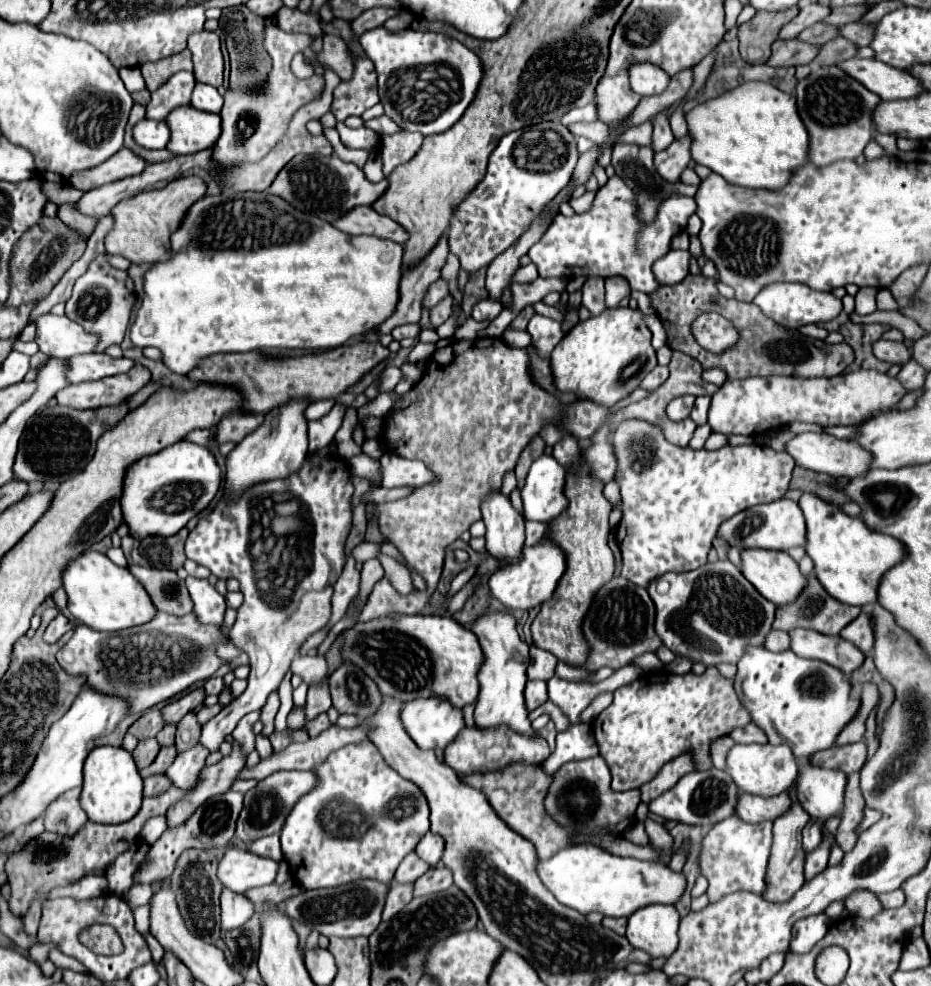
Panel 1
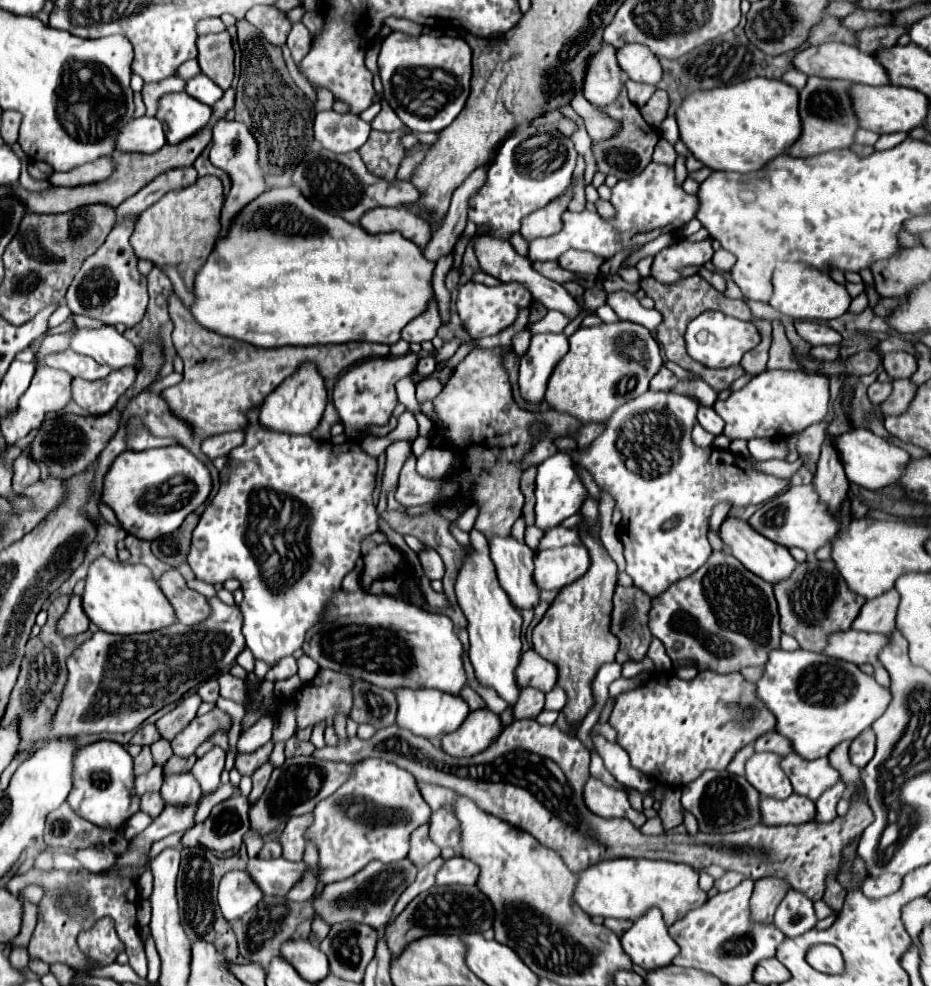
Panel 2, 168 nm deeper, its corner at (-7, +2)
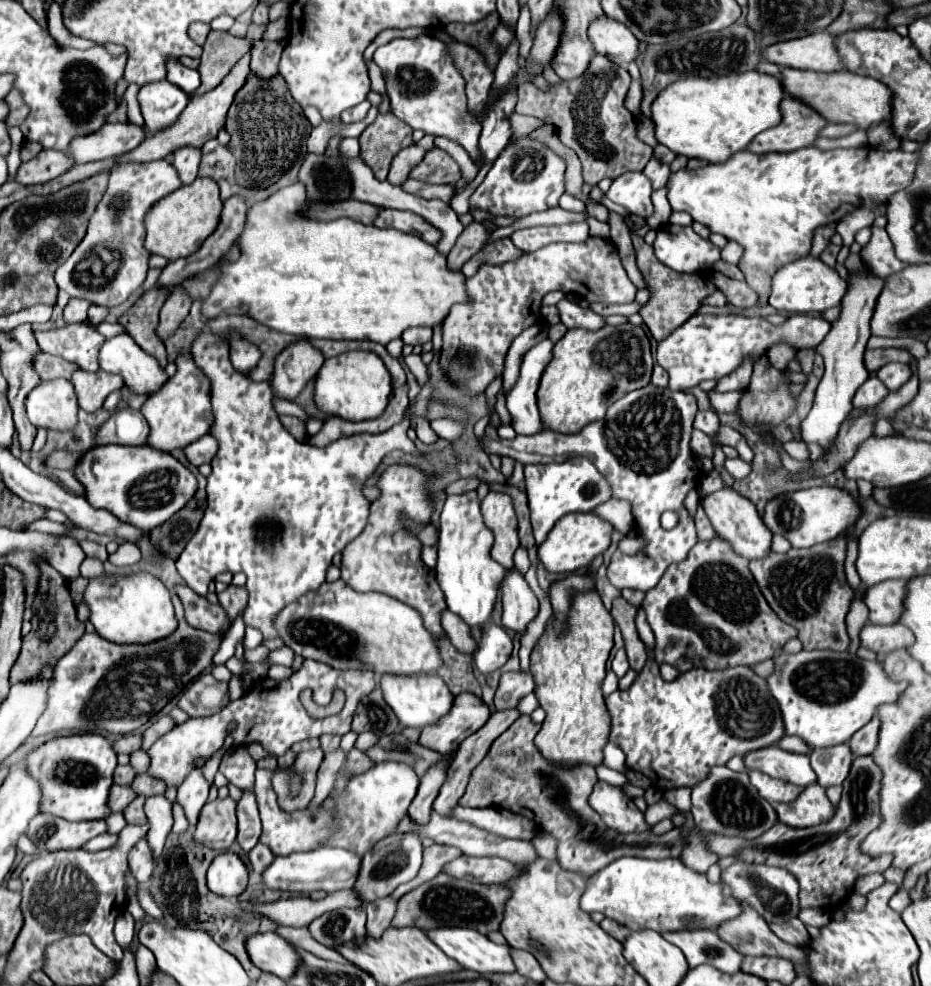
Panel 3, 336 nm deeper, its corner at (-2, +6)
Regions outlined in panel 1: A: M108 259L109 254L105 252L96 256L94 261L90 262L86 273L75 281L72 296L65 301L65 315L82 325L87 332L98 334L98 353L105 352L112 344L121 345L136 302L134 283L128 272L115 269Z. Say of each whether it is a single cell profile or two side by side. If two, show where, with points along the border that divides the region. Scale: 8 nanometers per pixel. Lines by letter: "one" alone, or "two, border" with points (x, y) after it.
A: one

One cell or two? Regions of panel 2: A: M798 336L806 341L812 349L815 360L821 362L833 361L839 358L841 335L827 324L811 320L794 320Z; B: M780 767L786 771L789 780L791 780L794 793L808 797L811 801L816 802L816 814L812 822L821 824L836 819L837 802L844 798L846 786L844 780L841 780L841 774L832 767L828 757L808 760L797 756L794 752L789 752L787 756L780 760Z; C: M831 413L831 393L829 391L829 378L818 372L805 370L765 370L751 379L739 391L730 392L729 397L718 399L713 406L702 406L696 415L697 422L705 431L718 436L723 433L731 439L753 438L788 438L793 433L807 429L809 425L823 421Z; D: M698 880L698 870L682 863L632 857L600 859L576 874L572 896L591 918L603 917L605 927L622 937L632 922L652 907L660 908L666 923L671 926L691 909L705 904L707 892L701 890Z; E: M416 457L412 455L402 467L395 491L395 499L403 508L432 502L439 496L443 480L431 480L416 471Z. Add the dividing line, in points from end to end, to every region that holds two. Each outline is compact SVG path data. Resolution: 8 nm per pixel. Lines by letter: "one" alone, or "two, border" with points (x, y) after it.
A: two, border (839, 343), (816, 345), (812, 348)
B: two, border (840, 781), (831, 786), (815, 801)
C: two, border (712, 406), (724, 423), (722, 432)
D: two, border (604, 918), (626, 918), (632, 921)
E: one

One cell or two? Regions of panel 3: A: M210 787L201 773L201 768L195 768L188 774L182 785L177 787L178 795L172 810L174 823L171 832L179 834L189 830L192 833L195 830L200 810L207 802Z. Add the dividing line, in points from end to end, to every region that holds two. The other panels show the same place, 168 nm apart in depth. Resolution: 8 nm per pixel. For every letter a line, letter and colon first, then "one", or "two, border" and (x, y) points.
A: two, border (175, 805), (177, 803), (181, 807), (189, 829)

